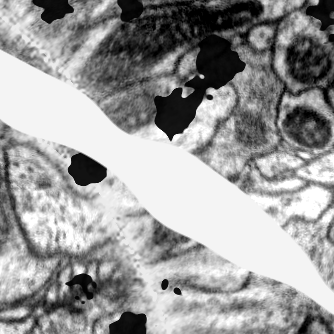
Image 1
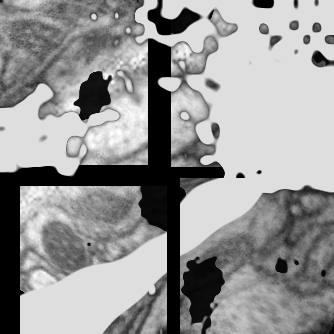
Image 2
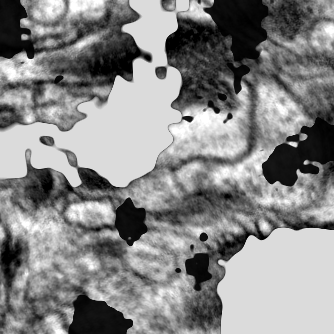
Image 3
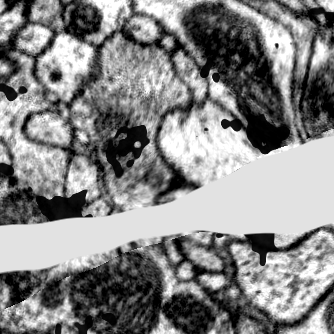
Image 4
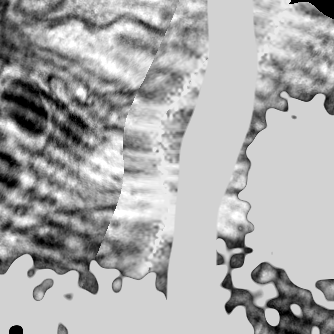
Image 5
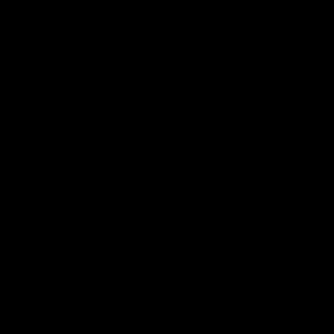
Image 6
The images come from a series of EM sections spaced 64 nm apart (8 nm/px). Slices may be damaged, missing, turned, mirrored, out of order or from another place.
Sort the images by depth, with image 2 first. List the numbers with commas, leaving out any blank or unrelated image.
2, 5, 1, 3, 4

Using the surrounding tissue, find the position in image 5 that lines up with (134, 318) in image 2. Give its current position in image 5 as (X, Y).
(41, 60)

